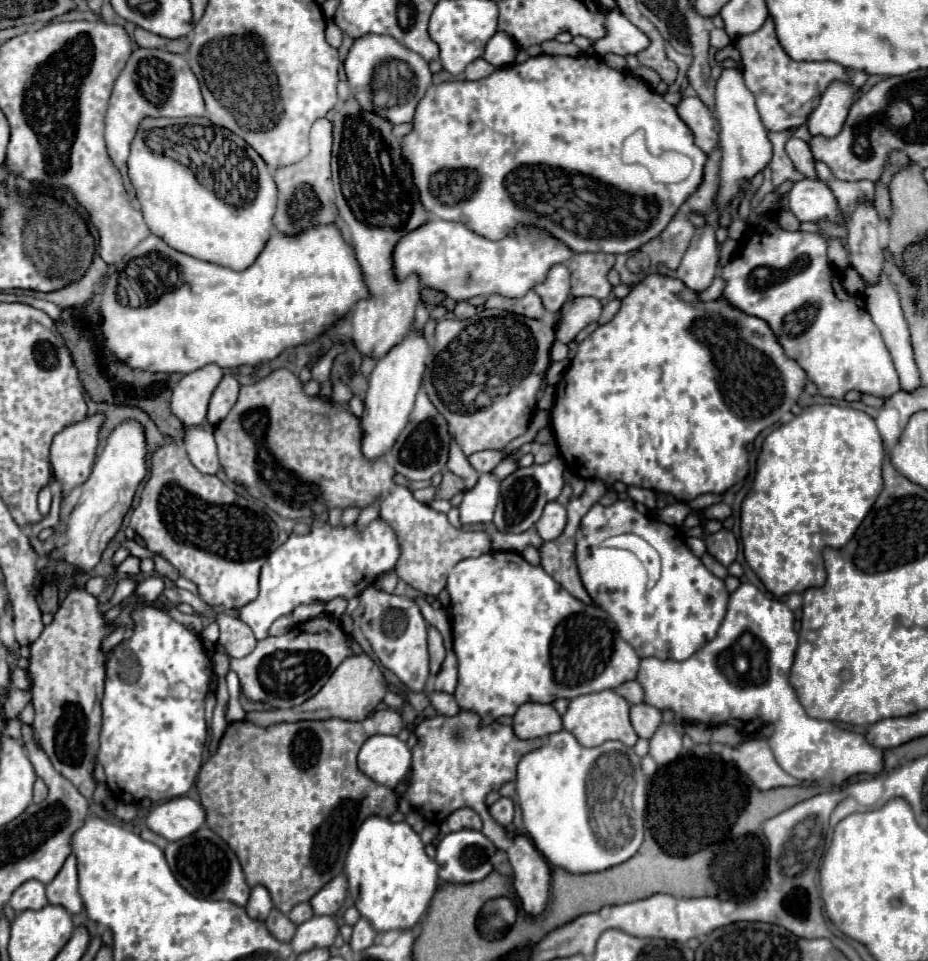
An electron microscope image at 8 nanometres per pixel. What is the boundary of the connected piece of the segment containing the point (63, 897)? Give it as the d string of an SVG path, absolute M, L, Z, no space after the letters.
M73 854L65 860L59 874L47 884L47 900L51 904L61 904L71 914L81 912L83 902L77 888L77 864L73 860Z

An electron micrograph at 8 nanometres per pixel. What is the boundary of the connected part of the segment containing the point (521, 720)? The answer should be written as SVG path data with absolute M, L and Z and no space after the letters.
M523 704L513 716L513 730L519 738L543 738L563 730L561 716L551 704Z

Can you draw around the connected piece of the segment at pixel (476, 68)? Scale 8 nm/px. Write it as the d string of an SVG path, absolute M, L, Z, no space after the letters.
M477 58L473 64L469 64L469 66L465 68L463 74L465 74L467 80L481 80L481 78L489 76L493 70L495 70L495 66L491 66L491 64L485 62L483 58Z

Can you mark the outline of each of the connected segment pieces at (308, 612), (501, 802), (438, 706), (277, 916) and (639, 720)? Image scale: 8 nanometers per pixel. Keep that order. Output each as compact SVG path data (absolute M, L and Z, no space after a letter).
M315 602L315 604L303 604L297 608L295 620L301 624L305 620L311 620L313 616L319 616L325 610L325 602Z
M499 798L491 808L489 808L493 820L507 828L513 822L513 800L511 798Z
M431 692L427 694L431 706L437 710L437 714L445 714L445 716L455 716L459 712L459 706L455 702L455 698L451 694L445 692Z
M273 908L273 912L269 914L269 918L265 920L265 926L267 926L269 934L271 934L273 938L277 938L279 942L289 942L289 940L293 938L293 934L295 934L295 928L297 928L285 914L281 914L281 912L275 910L275 908Z
M633 704L629 714L631 714L631 724L633 724L637 736L645 738L645 740L649 740L653 736L653 732L657 730L657 726L663 722L661 712L649 704Z

